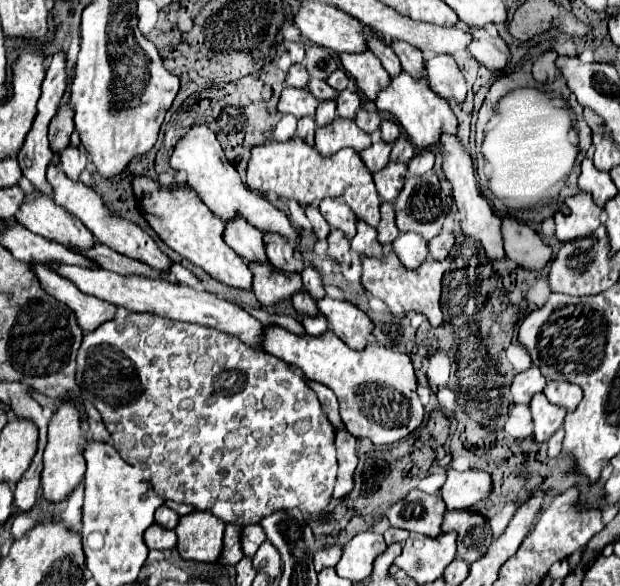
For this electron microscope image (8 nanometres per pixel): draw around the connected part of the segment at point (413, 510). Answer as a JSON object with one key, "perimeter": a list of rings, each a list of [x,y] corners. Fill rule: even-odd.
{"perimeter":[[[410,490],[402,502],[388,510],[388,520],[390,526],[436,538],[440,536],[444,512],[446,504],[440,496],[430,496],[422,490]]]}

